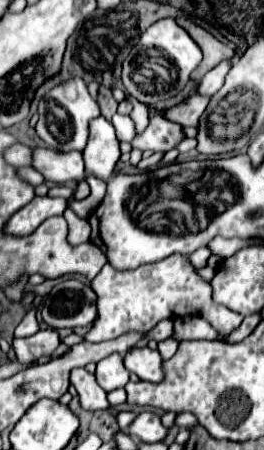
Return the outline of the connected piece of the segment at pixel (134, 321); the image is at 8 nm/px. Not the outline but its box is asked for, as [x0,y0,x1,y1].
[85,255,243,343]

